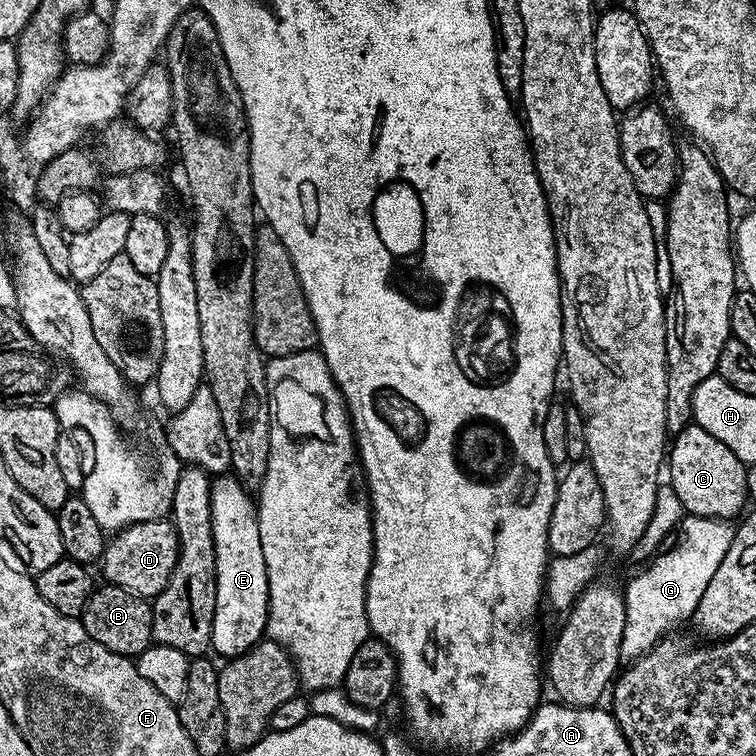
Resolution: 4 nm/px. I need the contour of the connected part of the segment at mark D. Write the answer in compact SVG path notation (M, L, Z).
M171 519L147 520L121 528L105 543L98 568L104 571L104 580L136 596L155 598L170 582L178 562L180 543Z

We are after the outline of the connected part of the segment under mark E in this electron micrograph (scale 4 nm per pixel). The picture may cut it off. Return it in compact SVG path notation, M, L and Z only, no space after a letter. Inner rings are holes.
M220 474L212 480L210 506L216 559L216 601L212 627L213 653L231 658L241 656L265 639L268 626L268 575L258 530L257 505L235 476Z

